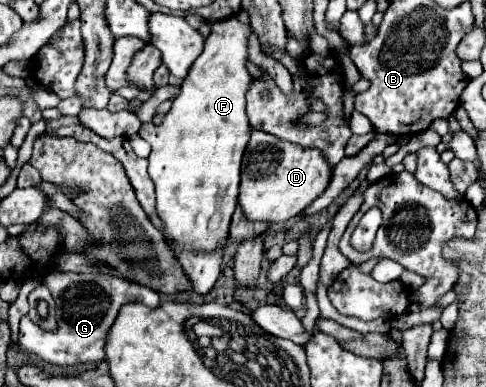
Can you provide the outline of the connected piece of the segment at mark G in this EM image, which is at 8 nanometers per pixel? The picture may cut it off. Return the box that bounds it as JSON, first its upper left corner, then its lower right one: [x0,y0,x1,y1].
[18,273,160,367]

